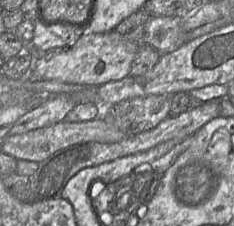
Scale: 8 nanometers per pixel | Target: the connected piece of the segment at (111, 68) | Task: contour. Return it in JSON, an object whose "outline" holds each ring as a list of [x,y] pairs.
{"outline":[[[116,31],[107,33],[86,32],[72,45],[41,52],[32,71],[32,79],[57,80],[81,86],[100,86],[122,80],[130,74],[130,67],[140,45],[124,38]]]}

